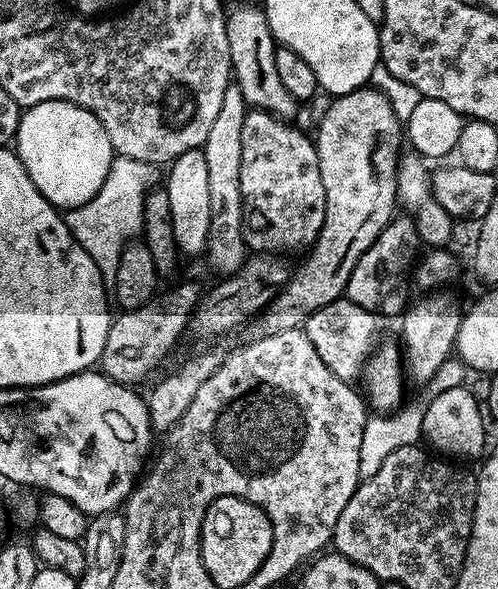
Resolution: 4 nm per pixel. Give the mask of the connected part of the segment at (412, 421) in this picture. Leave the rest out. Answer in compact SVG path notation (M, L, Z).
M457 356L449 357L441 364L436 375L433 376L431 380L422 383L418 387L419 396L414 402L409 403L410 401L408 401L402 409L396 412L377 412L370 415L365 424L365 428L362 430L361 464L359 465L360 475L368 476L372 472L379 470L379 466L383 464L383 460L385 460L386 456L389 455L393 449L413 444L418 445L422 439L424 414L429 410L429 405L432 404L433 400L435 400L441 392L448 391L449 388L464 385L466 381L465 373L467 373L467 367L464 363L460 361Z

